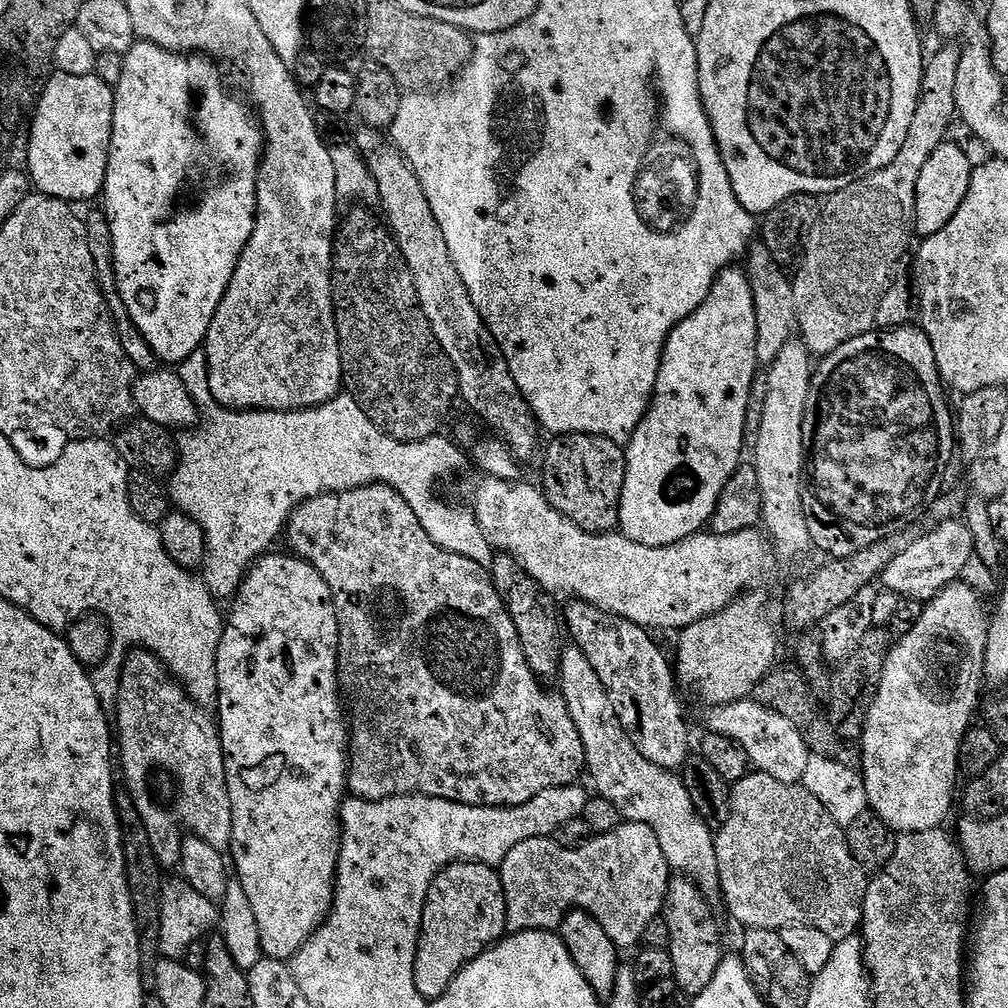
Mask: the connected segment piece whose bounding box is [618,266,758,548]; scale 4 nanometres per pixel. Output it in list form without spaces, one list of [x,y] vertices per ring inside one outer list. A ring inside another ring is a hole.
[[[728,267],[728,276],[721,272],[718,278],[712,283],[710,290],[712,300],[702,302],[694,314],[690,314],[676,327],[668,336],[664,344],[664,353],[660,359],[660,369],[656,375],[656,391],[652,393],[652,400],[648,404],[648,413],[642,418],[642,422],[634,430],[631,440],[626,445],[626,478],[624,489],[620,499],[620,522],[619,531],[626,538],[638,542],[642,546],[662,547],[662,490],[722,490],[722,486],[714,482],[694,480],[694,452],[710,452],[710,414],[750,414],[750,403],[752,400],[752,383],[756,380],[756,347],[758,346],[758,318],[754,318],[754,294],[750,290],[747,271],[743,267]]]

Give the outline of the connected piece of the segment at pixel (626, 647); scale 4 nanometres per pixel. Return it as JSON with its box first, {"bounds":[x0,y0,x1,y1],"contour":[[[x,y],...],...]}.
{"bounds":[562,600,688,770],"contour":[[[572,600],[568,609],[563,609],[562,620],[566,632],[572,635],[571,643],[590,658],[590,666],[594,666],[594,674],[602,681],[602,686],[610,698],[610,706],[622,726],[622,730],[630,738],[634,750],[659,768],[680,770],[688,760],[688,720],[684,717],[684,704],[680,701],[678,681],[673,665],[664,657],[662,649],[656,645],[656,640],[649,629],[638,626],[621,616],[615,616],[595,608],[584,600]]]}

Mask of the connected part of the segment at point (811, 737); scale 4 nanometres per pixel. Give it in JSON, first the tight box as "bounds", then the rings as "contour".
{"bounds":[754,667,862,769],"contour":[[[773,667],[772,671],[767,672],[762,678],[762,682],[758,682],[754,699],[762,706],[782,714],[782,718],[787,718],[794,725],[794,730],[798,730],[798,734],[802,734],[811,755],[830,758],[834,762],[842,762],[842,766],[847,768],[859,769],[862,764],[861,749],[832,731],[826,719],[825,709],[822,707],[821,701],[820,704],[816,701],[816,696],[812,693],[807,678],[792,668],[780,667]]]}

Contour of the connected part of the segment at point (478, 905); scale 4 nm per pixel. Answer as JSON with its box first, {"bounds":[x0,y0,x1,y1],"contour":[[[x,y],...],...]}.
{"bounds":[414,862,507,1002],"contour":[[[461,862],[443,868],[438,878],[434,878],[430,894],[426,898],[426,906],[422,910],[420,941],[416,943],[414,962],[414,986],[418,986],[418,994],[422,994],[426,1002],[442,998],[453,978],[474,958],[478,958],[487,948],[497,943],[505,935],[507,926],[504,887],[499,871],[493,865]]]}

